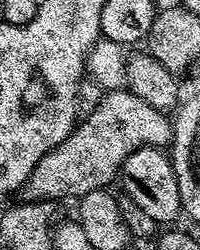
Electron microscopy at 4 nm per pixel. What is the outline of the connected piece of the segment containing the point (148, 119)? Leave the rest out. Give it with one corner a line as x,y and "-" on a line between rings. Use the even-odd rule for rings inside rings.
128,90
106,91
104,98
95,106
95,110
88,113
74,127
73,133
59,146
52,148
44,158
35,166
35,170
27,178
23,189
24,199
32,202
43,200
46,202
58,202
64,196
80,198
91,194
91,190
100,188
108,189
109,183
118,179
123,162
135,150
140,148
165,148
173,138
173,121
164,112
160,112
155,106
147,106
143,98
139,98

